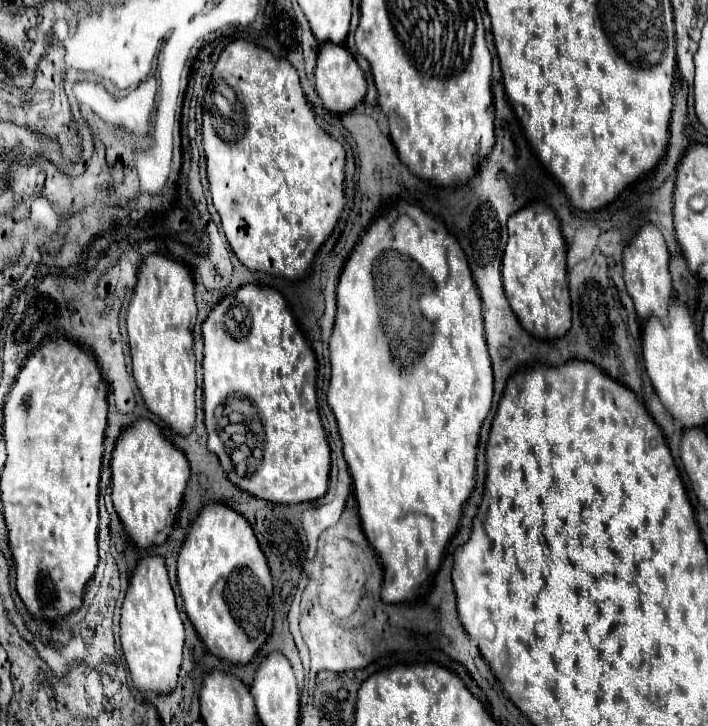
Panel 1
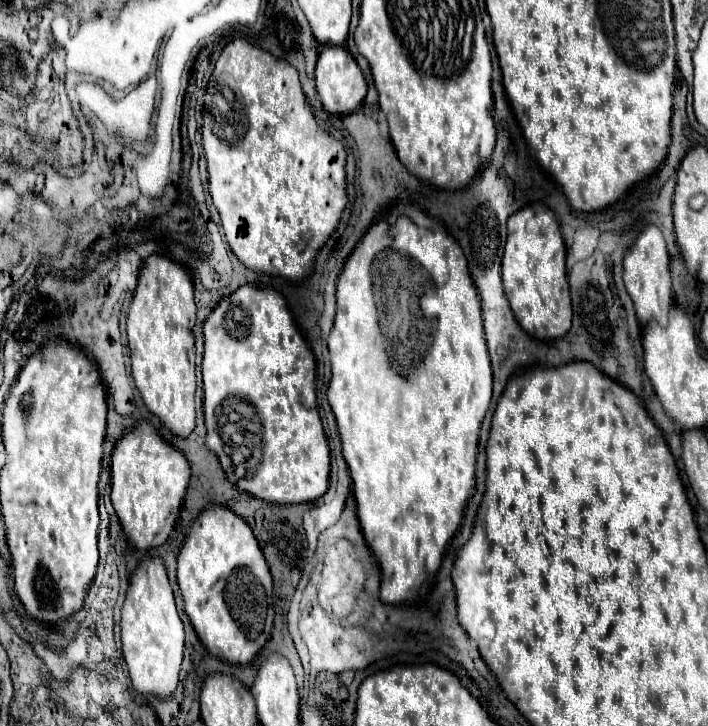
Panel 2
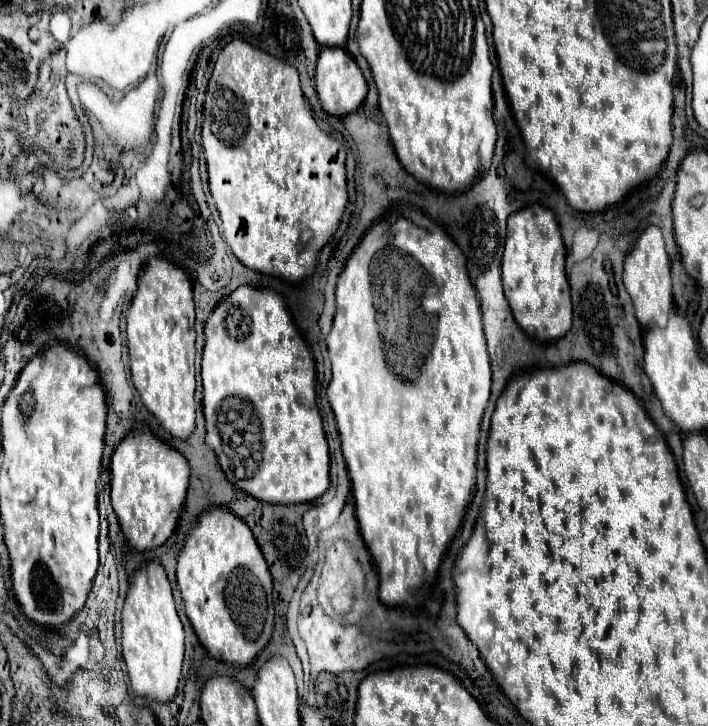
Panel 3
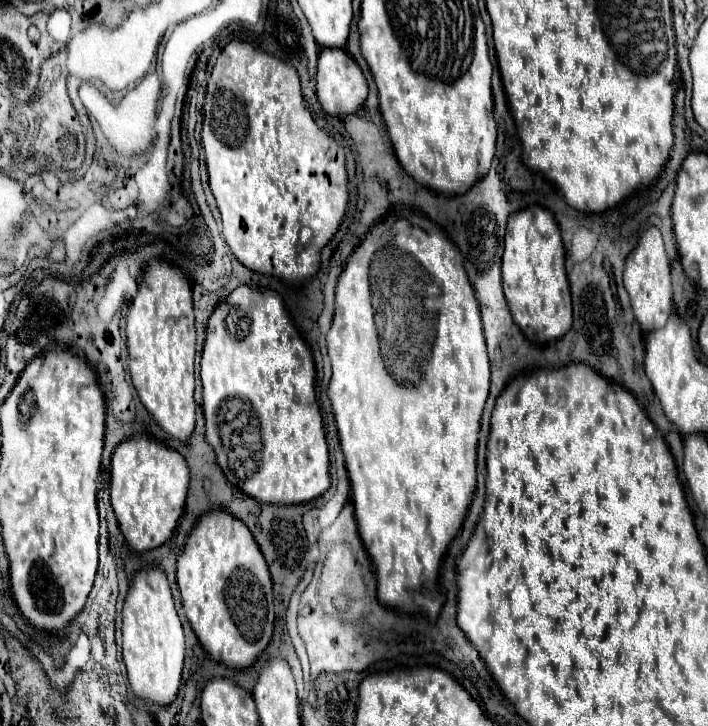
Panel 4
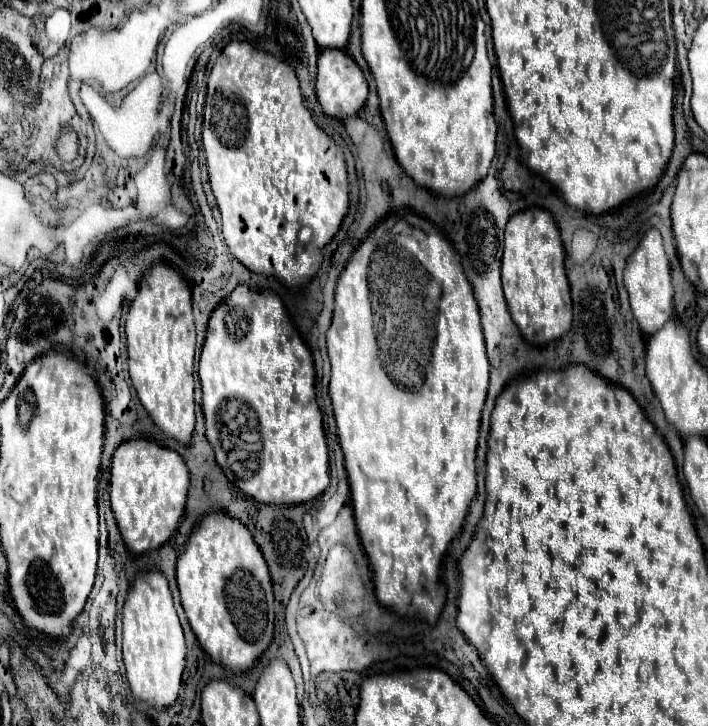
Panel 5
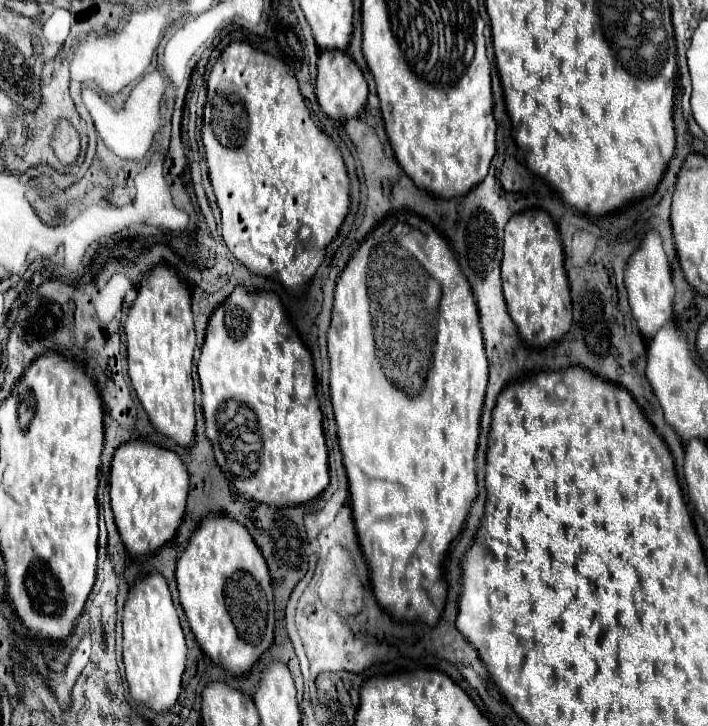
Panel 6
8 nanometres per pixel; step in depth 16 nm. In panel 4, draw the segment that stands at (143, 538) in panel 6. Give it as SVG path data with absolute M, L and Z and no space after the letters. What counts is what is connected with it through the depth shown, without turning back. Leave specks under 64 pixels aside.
M146 434L128 438L116 448L110 464L110 502L120 532L134 552L154 550L172 536L184 510L188 476L186 460Z

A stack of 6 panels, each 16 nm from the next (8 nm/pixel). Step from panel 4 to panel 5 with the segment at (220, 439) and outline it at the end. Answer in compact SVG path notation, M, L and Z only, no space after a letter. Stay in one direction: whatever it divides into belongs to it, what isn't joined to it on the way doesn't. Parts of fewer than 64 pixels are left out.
M238 286L226 300L220 304L210 320L208 320L208 330L206 330L206 342L202 346L200 362L198 362L198 374L202 382L202 410L206 418L206 438L214 448L216 462L220 464L222 472L226 478L236 486L238 492L244 496L262 502L262 504L276 504L276 506L296 506L302 502L310 502L318 498L330 484L328 476L328 448L326 448L326 438L324 438L324 428L322 428L322 412L316 402L316 392L314 392L314 362L310 350L304 346L300 340L298 332L294 326L288 322L286 312L282 308L282 302L278 296L262 296L258 292L250 292L246 286Z

